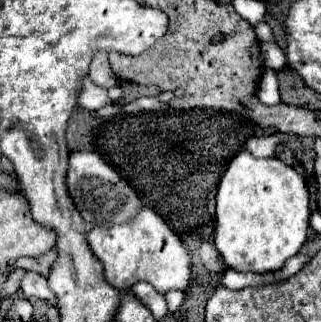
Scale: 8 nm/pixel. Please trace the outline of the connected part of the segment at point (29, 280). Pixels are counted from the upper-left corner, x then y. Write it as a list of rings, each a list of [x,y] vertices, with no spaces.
[[[27,271],[21,280],[21,292],[27,298],[39,298],[39,300],[45,300],[55,306],[55,294],[51,294],[47,278],[39,276],[37,272]]]

